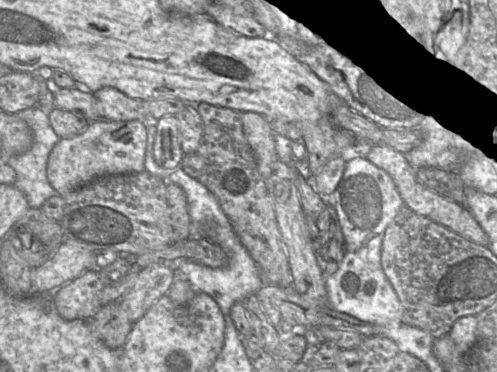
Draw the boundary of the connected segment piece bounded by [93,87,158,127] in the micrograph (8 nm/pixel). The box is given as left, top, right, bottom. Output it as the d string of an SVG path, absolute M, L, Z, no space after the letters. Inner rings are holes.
M103 87L93 95L101 105L101 119L111 121L138 120L146 127L158 124L158 120L151 118L151 114L147 110L148 100L130 98L113 87Z

